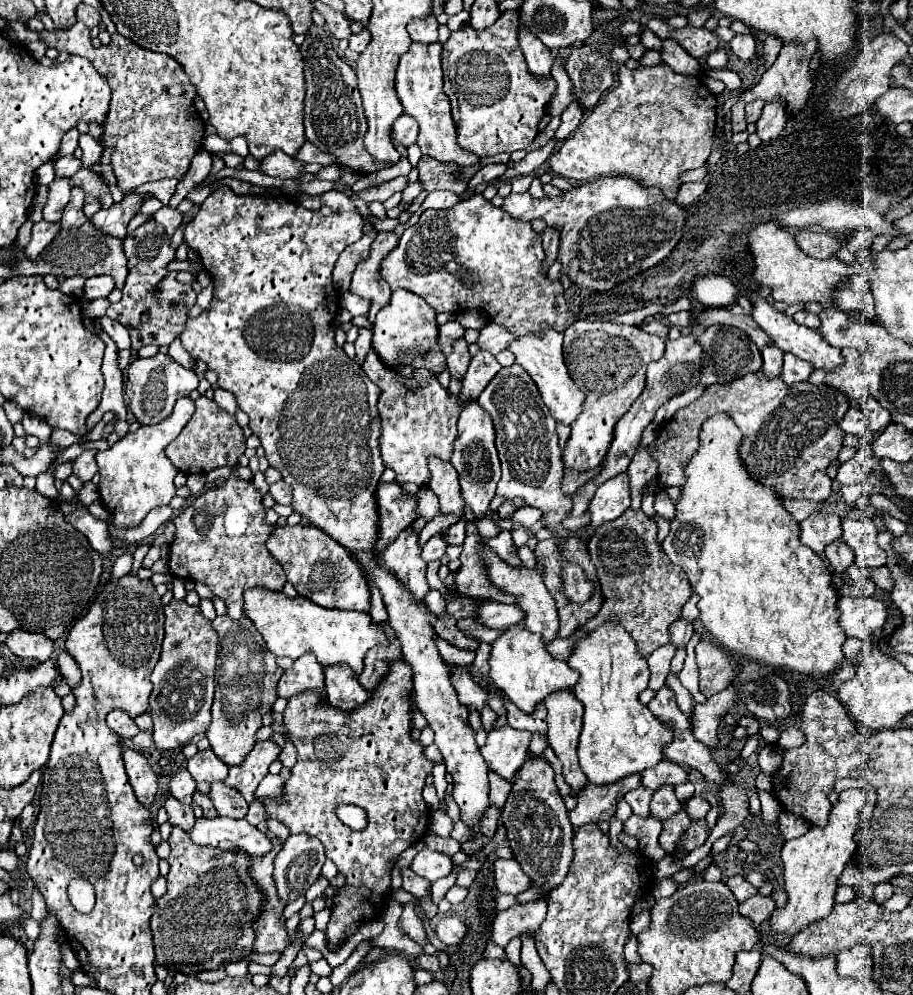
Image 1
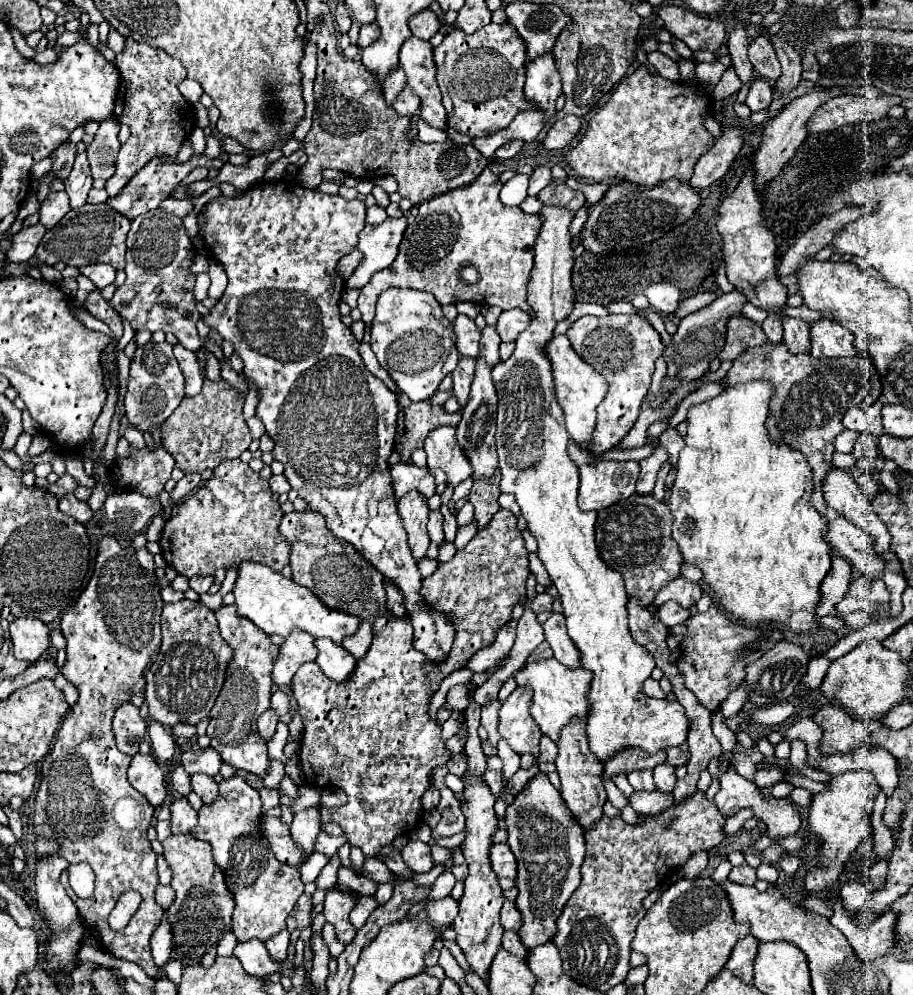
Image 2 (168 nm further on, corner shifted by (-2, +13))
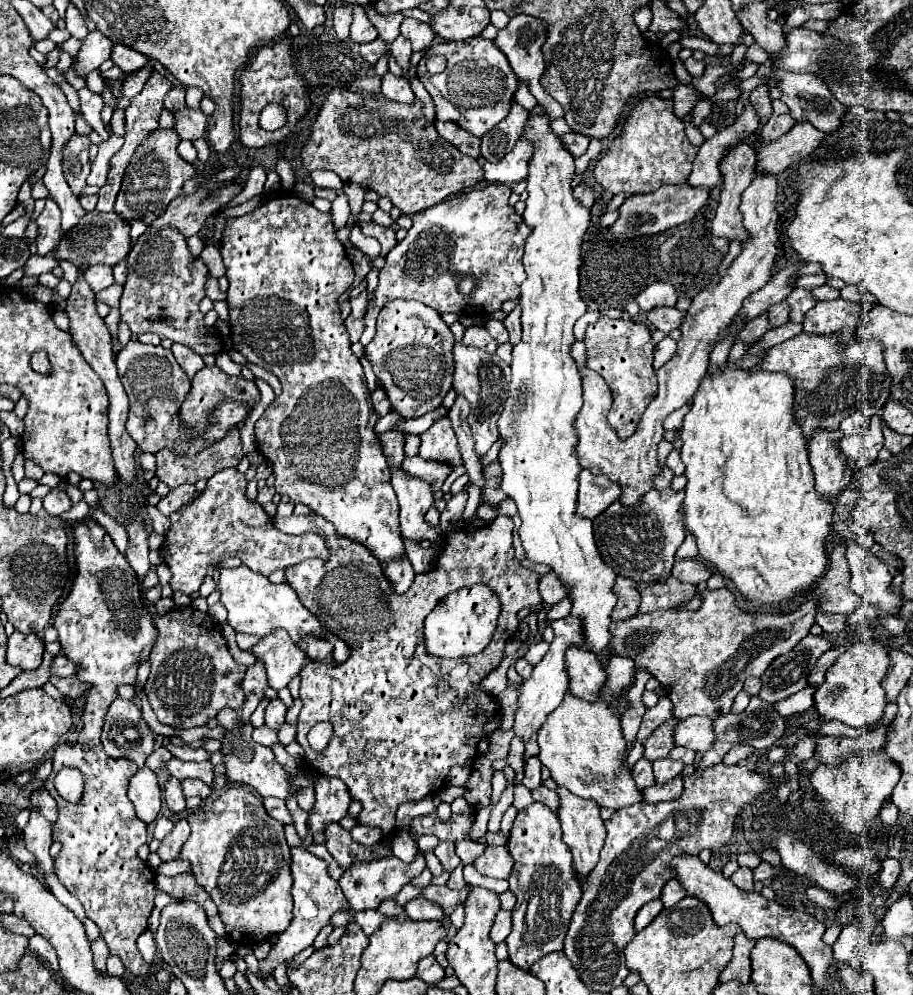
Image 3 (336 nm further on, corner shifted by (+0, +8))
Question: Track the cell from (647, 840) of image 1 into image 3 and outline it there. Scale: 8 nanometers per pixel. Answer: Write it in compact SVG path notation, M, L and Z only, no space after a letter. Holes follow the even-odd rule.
M682 774L672 778L666 784L654 784L650 788L644 788L644 802L668 802L682 794Z

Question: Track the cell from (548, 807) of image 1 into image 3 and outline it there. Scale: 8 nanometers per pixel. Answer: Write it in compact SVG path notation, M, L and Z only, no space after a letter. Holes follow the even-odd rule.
M534 802L530 808L518 812L510 832L508 850L514 858L514 868L508 882L512 894L516 896L516 906L512 910L512 932L506 938L508 960L520 970L530 970L530 966L546 954L562 950L582 888L578 878L574 878L572 854L562 842L558 816L542 802Z

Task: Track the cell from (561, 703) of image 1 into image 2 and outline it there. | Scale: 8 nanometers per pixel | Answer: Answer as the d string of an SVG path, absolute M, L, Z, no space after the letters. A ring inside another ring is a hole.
M572 717L572 721L568 721L566 727L560 729L558 749L560 751L556 757L556 767L558 767L558 775L562 781L560 793L562 793L568 809L572 809L576 821L582 825L584 831L588 831L588 827L592 827L592 823L602 817L602 805L606 801L606 791L604 791L604 783L602 783L604 763L596 761L596 757L592 757L592 751L588 749L588 741L586 741L586 733L584 733L584 719Z

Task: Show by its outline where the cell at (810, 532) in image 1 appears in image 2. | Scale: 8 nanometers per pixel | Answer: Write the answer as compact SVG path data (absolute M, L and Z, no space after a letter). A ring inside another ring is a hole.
M834 519L828 521L824 539L838 555L854 563L862 575L866 575L868 579L880 577L884 563L872 549L872 537L868 537L868 533L864 533L860 527L844 519Z

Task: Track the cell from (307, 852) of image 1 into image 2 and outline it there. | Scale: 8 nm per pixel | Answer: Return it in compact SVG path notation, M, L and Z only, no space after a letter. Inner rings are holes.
M318 807L300 811L300 813L294 815L294 821L290 825L290 835L292 835L292 841L300 849L304 849L306 857L312 855L318 833L320 833L320 813L318 813Z

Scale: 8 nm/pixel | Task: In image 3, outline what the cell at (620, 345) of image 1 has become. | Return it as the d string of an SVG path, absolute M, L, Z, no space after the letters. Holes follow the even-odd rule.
M602 316L596 324L586 328L586 356L588 368L604 378L614 396L614 406L610 414L612 428L620 440L630 438L636 432L640 416L646 406L654 400L658 392L658 380L652 370L652 352L654 344L650 342L650 330L644 324L632 322L630 318L606 318Z

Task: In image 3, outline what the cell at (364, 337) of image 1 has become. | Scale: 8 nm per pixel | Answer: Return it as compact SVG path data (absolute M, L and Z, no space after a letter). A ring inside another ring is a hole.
M376 390L376 392L372 394L372 408L374 408L374 412L376 412L378 416L386 416L386 414L390 412L390 402L388 402L384 390Z

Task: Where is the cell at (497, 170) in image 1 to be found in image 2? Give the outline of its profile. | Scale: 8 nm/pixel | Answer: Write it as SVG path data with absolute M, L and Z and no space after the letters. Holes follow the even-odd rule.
M510 141L510 143L506 143L504 147L500 147L500 149L496 149L496 153L494 153L494 159L498 159L498 161L506 161L506 159L512 159L520 149L522 149L522 141Z

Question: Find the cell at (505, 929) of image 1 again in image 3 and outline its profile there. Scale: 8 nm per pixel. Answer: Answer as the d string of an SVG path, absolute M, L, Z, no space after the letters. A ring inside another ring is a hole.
M500 910L494 918L494 924L492 924L492 930L490 930L490 940L494 944L498 942L504 942L506 936L510 934L510 926L512 926L512 918L510 918L510 912L506 910Z

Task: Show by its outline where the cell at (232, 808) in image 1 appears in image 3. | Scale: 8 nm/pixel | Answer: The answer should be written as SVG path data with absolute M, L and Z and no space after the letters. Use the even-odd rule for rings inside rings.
M228 788L214 802L200 810L200 814L196 810L188 816L192 834L180 858L192 862L190 872L218 906L226 934L234 942L262 942L272 934L284 932L292 920L294 880L290 874L292 856L284 838L284 824L270 818L260 798L244 788Z

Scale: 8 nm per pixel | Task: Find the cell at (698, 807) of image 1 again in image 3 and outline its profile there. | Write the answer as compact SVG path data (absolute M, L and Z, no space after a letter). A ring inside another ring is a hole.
M752 696L750 704L748 704L748 708L744 712L740 712L740 714L728 714L728 716L722 716L722 718L714 720L714 734L718 734L718 744L714 744L710 748L710 752L704 754L704 758L700 760L698 770L710 768L710 766L722 762L722 758L726 756L726 752L732 746L736 746L736 744L748 744L748 746L754 746L758 750L772 748L784 736L784 730L786 730L786 718L780 716L774 710L774 704L762 700L760 696Z

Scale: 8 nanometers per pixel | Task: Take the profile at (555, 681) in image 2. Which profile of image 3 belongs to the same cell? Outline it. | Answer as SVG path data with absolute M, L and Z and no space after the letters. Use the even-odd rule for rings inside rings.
M566 694L564 702L538 730L538 744L542 766L550 770L558 786L564 786L572 794L594 800L598 806L612 810L642 802L642 792L636 788L632 770L626 762L626 740L622 736L620 718L614 716L606 702L590 706L590 702L582 702L572 694Z

